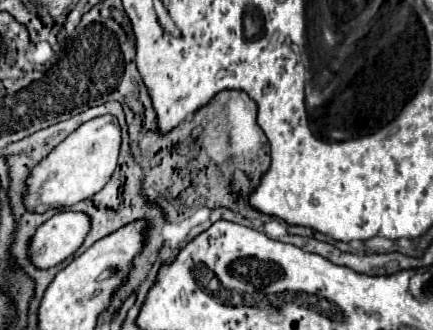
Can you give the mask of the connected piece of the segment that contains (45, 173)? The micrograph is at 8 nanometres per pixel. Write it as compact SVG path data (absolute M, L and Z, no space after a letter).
M113 115L95 117L75 129L61 145L41 159L27 175L23 205L29 213L45 213L49 209L67 209L83 199L93 197L105 187L117 167L121 145L121 129Z

